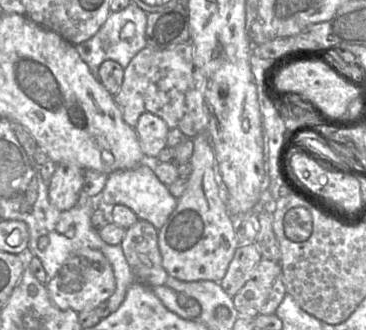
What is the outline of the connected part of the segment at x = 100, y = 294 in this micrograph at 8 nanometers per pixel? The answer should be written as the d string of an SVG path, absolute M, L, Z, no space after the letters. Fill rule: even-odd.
M81 248L69 255L55 277L48 280L46 288L57 308L80 313L94 310L107 301L115 291L116 282L112 266L100 250Z

